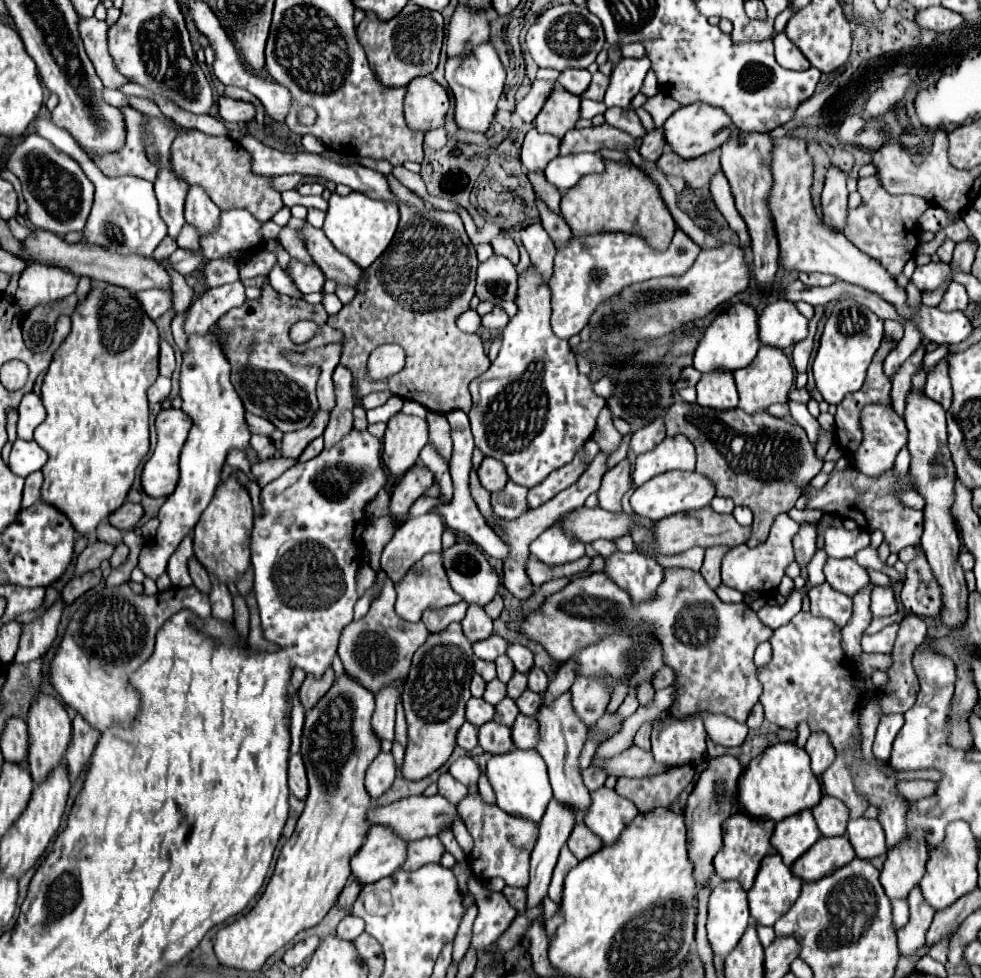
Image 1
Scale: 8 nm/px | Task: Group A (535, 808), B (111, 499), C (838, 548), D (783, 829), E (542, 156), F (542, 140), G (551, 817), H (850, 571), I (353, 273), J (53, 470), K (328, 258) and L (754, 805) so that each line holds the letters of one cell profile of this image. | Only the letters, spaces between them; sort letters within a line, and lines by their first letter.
A
B J
C
D
E F
G
H
I K
L

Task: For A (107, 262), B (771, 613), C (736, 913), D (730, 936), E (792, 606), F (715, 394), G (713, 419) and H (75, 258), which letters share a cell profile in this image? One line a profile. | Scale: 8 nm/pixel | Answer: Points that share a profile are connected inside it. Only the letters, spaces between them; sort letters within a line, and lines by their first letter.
A H
B E
C D
F
G

